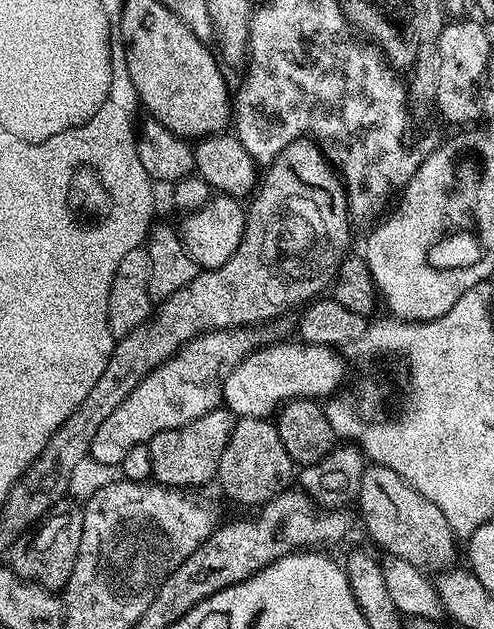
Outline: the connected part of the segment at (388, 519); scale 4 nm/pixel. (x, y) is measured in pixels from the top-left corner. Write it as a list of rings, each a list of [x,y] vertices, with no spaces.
[[[370,463],[363,474],[356,503],[361,504],[360,523],[361,520],[365,523],[370,538],[389,552],[388,555],[401,557],[425,570],[441,570],[454,563],[455,534],[447,518],[443,518],[443,510],[423,498],[423,494],[419,494],[403,478],[399,478],[395,470],[382,464]]]

